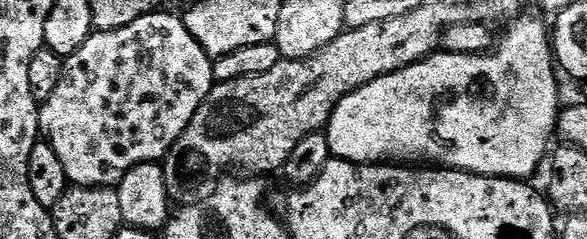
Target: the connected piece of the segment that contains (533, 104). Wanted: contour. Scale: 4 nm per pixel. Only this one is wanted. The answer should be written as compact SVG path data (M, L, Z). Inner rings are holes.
M524 16L518 22L510 23L509 29L506 31L508 34L503 39L501 37L498 39L497 49L494 53L436 52L430 58L424 58L422 62L418 62L415 66L398 70L395 74L373 80L369 85L362 86L360 90L354 90L352 94L339 102L334 113L331 114L331 121L325 127L330 153L336 159L356 164L415 164L418 163L417 160L420 158L423 161L420 163L423 164L434 164L436 167L448 170L465 170L469 174L482 174L489 178L530 179L530 174L542 164L543 157L545 159L548 157L549 147L547 148L547 145L550 144L551 137L553 139L556 137L561 113L558 98L557 59L553 53L553 38L548 27L547 30L543 27L542 20L544 21L544 19L539 18ZM487 85L496 85L495 98L491 98L491 90Z

